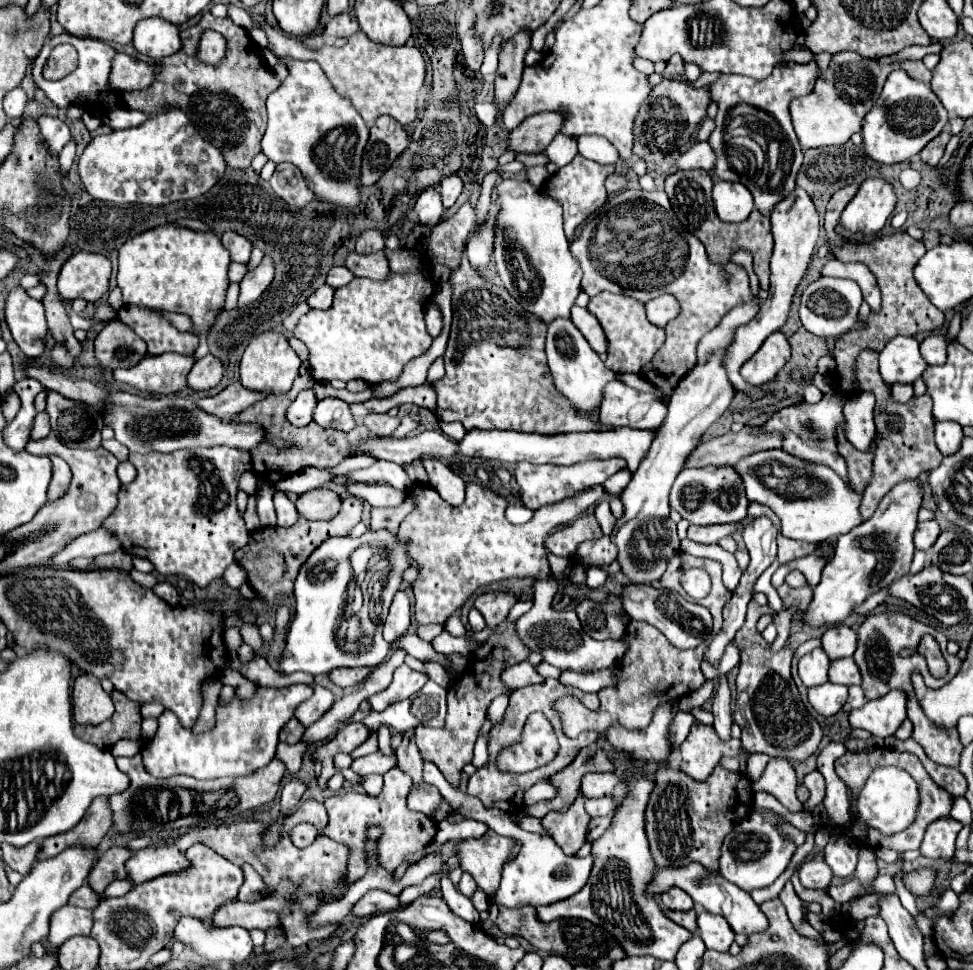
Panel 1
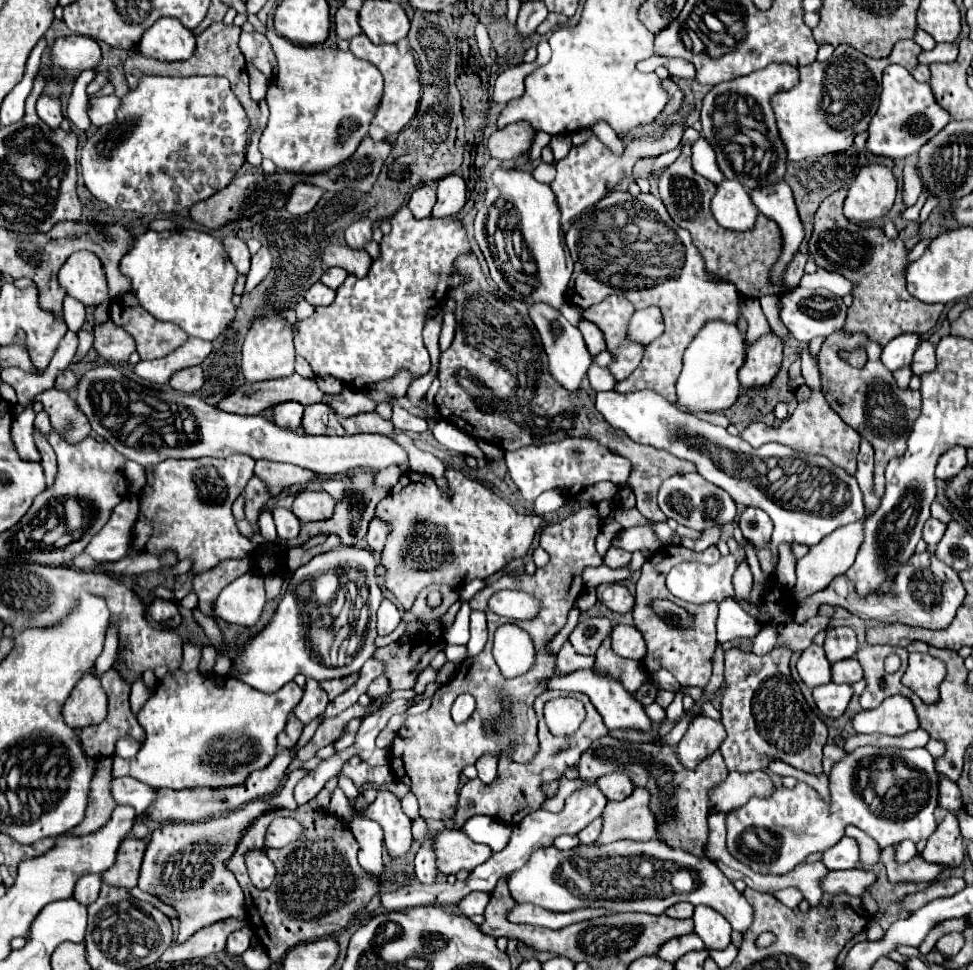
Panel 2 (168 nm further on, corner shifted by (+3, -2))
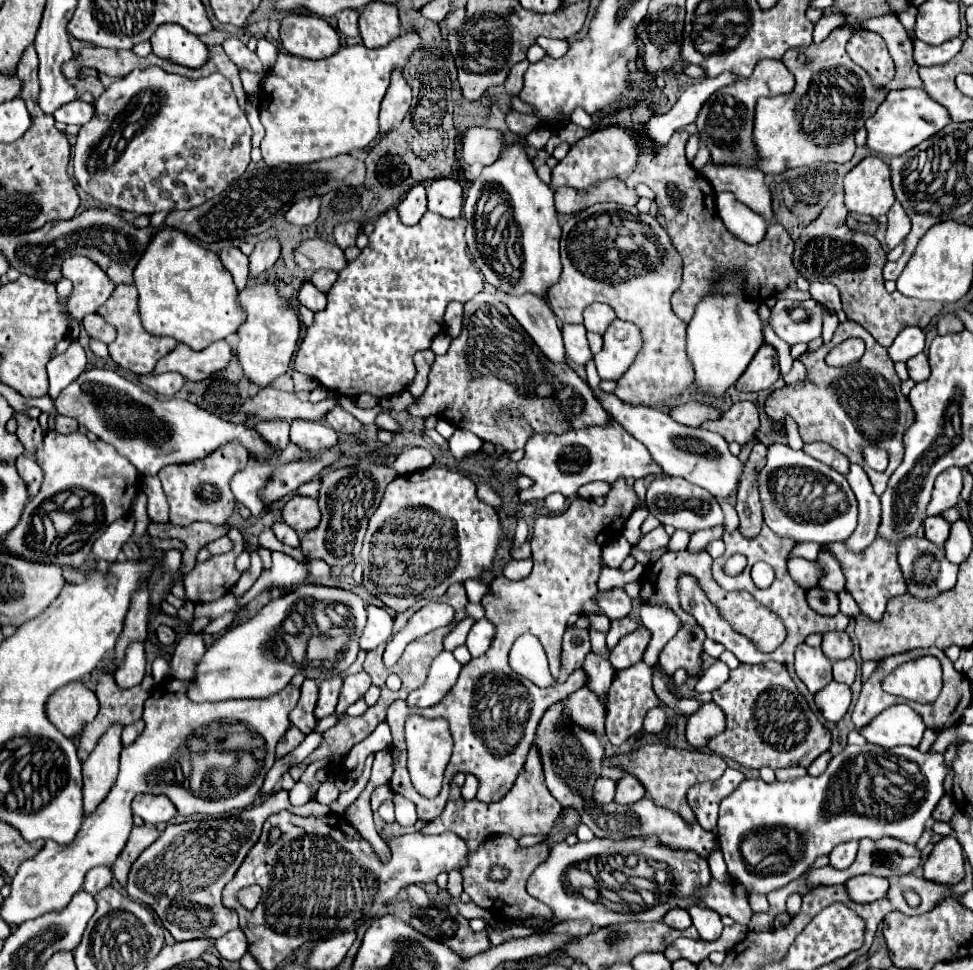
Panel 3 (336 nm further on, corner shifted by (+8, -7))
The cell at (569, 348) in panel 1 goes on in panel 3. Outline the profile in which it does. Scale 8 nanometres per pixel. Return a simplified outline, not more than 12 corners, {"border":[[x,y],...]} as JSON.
{"border":[[546,299],[502,301],[552,363],[566,363],[562,333]]}

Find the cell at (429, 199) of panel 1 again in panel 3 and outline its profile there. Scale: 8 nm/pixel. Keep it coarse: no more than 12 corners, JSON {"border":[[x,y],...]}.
{"border":[[422,185],[412,187],[398,205],[406,225],[416,225],[428,199]]}

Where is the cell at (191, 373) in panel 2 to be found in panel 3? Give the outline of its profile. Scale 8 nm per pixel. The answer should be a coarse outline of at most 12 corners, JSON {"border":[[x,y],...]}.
{"border":[[180,373],[142,375],[158,395],[174,397],[186,383]]}

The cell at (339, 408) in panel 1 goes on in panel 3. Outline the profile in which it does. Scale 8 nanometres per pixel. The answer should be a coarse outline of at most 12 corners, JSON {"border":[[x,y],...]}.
{"border":[[292,421],[290,441],[330,449],[338,435],[324,423]]}

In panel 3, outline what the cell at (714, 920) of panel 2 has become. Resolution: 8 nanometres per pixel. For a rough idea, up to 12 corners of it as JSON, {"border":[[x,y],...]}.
{"border":[[692,905],[688,913],[700,939],[714,941],[722,933],[716,911]]}

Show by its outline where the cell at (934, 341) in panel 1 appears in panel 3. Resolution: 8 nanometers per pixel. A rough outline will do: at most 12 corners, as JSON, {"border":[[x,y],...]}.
{"border":[[924,353],[908,359],[912,381],[928,379],[930,365]]}

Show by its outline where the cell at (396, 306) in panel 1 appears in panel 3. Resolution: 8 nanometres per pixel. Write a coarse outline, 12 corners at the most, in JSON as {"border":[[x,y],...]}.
{"border":[[392,207],[294,369],[402,393],[450,301],[482,291],[458,219]]}

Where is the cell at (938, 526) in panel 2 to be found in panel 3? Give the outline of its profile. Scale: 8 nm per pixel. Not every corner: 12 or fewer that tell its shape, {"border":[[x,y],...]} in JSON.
{"border":[[926,517],[924,535],[944,545],[950,523],[942,517]]}

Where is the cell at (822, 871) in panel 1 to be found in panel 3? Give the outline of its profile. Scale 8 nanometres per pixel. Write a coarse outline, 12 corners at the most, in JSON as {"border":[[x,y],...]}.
{"border":[[858,875],[844,883],[848,897],[870,903],[888,891],[888,879]]}

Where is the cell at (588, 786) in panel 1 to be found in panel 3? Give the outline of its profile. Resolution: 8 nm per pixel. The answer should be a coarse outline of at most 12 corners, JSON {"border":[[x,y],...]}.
{"border":[[632,775],[616,781],[616,803],[636,803],[644,787]]}

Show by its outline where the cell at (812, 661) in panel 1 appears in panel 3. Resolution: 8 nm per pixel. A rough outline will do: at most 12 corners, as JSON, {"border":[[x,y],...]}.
{"border":[[796,647],[796,675],[810,693],[832,681],[822,649]]}

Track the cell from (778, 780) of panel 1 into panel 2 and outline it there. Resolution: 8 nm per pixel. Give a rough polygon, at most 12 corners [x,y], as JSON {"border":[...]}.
{"border":[[729,772],[709,794],[711,812],[729,812],[773,792],[763,772]]}

